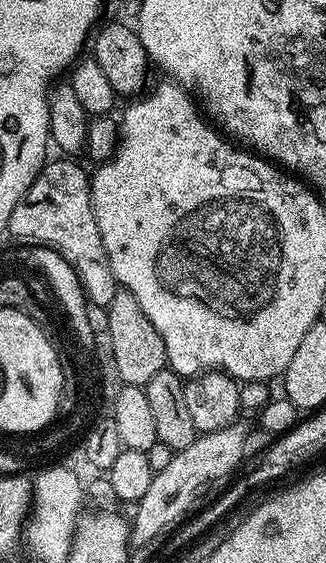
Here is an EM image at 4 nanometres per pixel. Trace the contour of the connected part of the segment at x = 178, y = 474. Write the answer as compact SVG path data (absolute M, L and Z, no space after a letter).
M237 422L222 430L197 435L193 444L186 446L181 452L173 452L168 465L153 475L146 494L142 494L142 498L134 505L136 513L130 516L130 540L133 545L144 546L151 540L163 537L167 528L167 532L175 529L200 504L198 502L203 498L204 492L210 491L215 484L222 483L243 462L244 451L248 448L248 432L242 424Z

